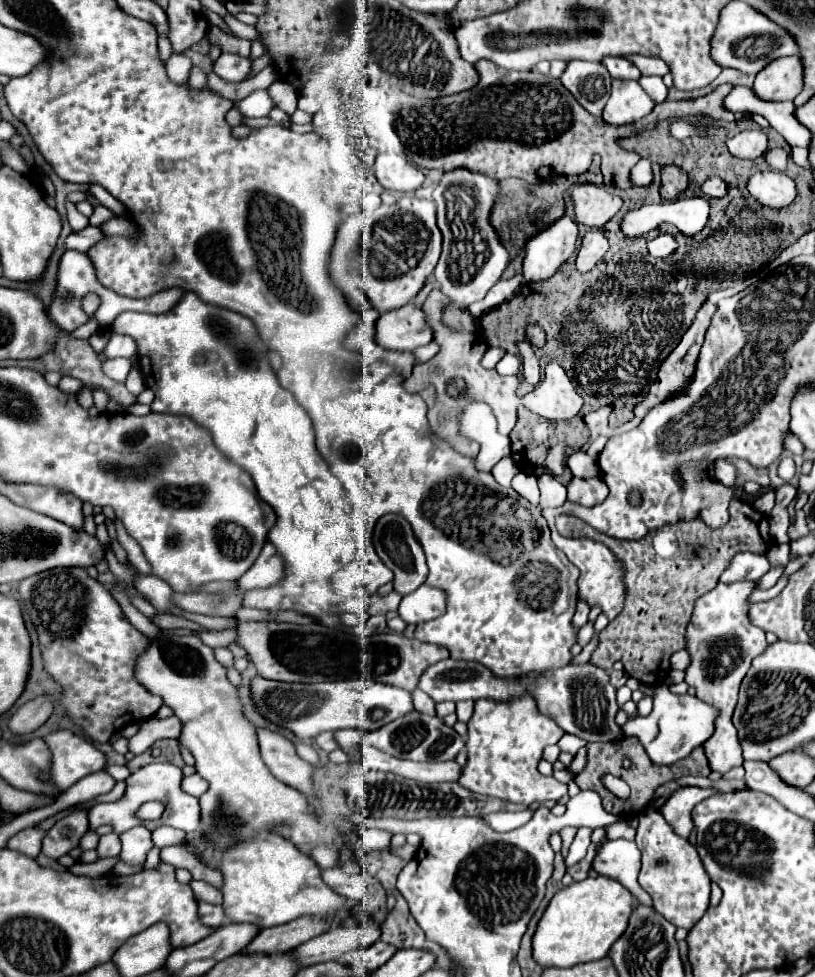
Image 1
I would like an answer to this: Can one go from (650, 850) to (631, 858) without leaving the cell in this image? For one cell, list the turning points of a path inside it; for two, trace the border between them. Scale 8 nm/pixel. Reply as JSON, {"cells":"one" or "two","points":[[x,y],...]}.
{"cells":"two","points":[[634,841],[637,848],[641,851],[641,869],[638,875],[638,883],[643,887],[643,890],[646,890],[651,895],[652,907]]}

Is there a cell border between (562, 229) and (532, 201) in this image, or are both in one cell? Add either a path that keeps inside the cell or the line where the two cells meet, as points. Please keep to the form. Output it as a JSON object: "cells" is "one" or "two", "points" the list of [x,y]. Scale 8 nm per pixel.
{"cells":"two","points":[[522,273],[522,265],[526,254],[525,244],[533,236],[546,230],[551,224],[554,224],[566,215]]}

